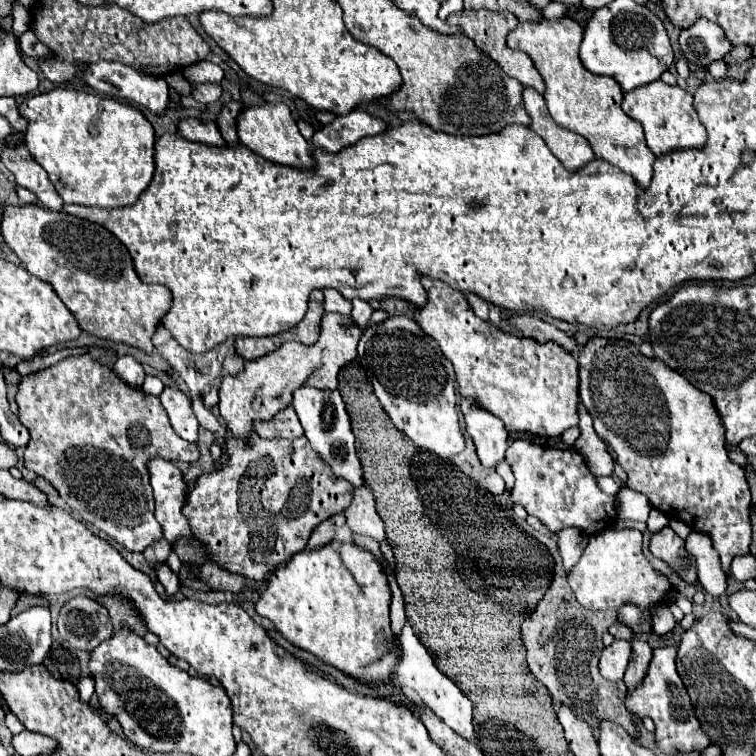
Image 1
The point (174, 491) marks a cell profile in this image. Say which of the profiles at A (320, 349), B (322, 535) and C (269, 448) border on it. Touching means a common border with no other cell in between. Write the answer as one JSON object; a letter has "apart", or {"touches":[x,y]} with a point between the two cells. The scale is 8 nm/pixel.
{"A":"apart","B":"apart","C":{"touches":[186,516]}}

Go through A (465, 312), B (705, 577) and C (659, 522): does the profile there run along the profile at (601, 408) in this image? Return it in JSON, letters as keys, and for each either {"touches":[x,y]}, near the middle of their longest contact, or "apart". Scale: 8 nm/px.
{"A":{"touches":[579,378]},"B":{"touches":[712,546]},"C":{"touches":[662,512]}}

